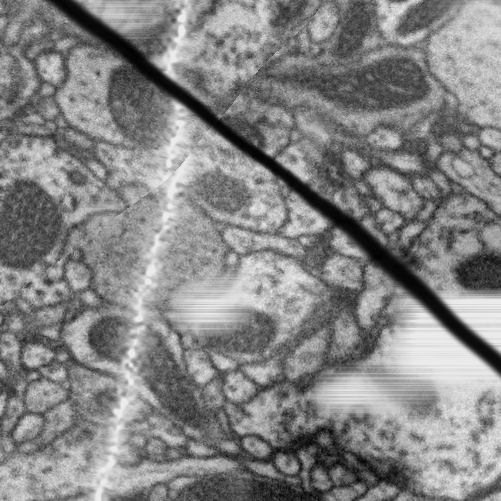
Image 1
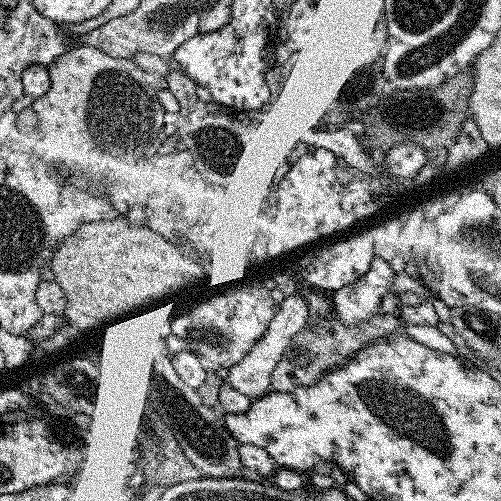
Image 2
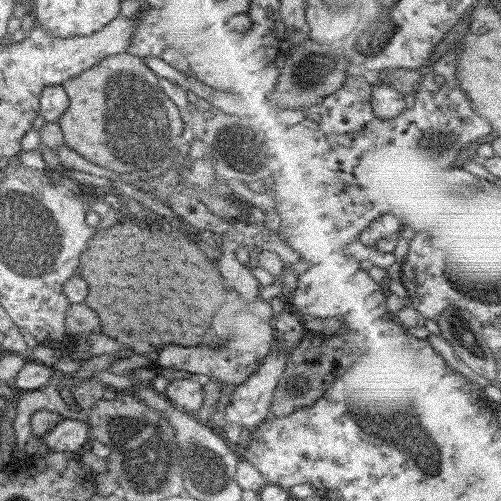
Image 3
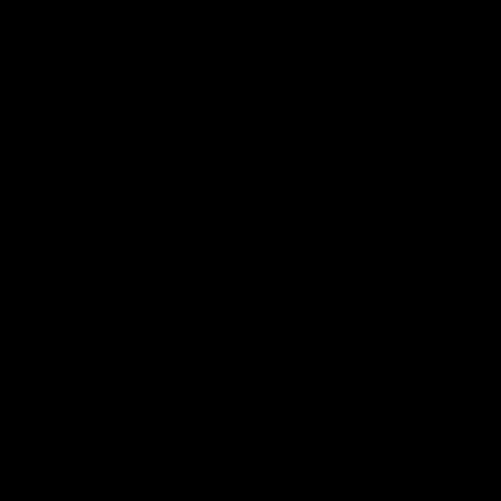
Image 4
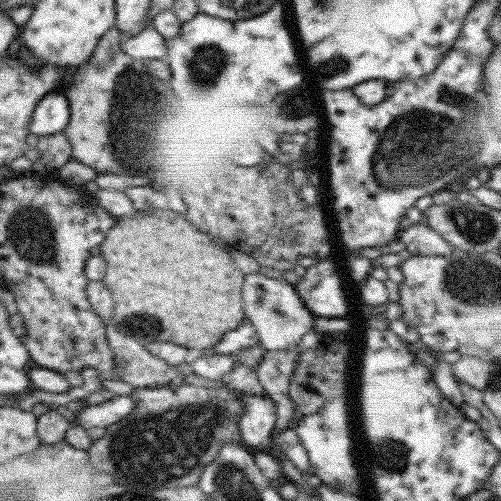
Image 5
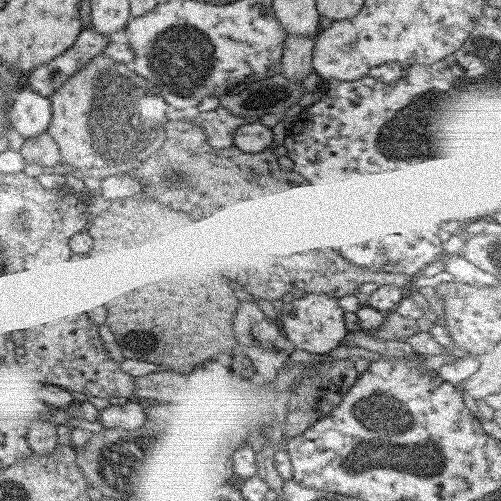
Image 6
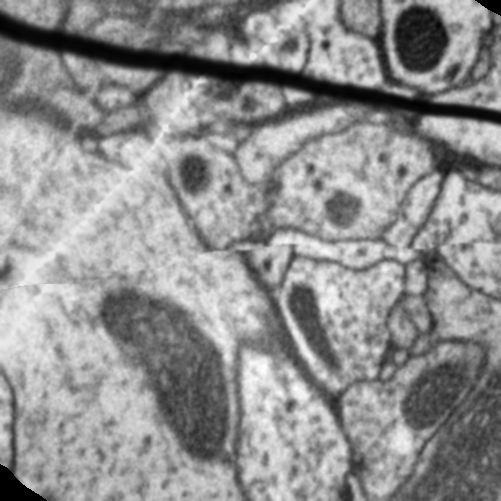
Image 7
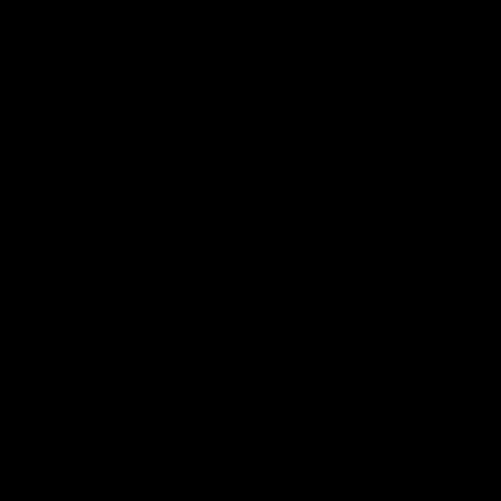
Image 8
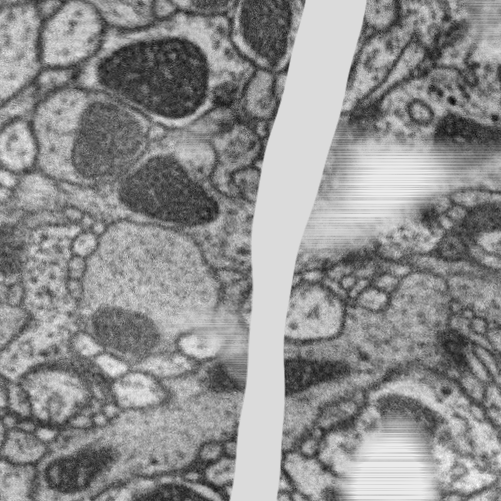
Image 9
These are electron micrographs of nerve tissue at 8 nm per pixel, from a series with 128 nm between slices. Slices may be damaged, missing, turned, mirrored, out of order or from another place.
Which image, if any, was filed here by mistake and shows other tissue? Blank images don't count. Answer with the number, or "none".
7

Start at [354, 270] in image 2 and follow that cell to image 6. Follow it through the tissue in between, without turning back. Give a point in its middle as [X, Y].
[314, 324]

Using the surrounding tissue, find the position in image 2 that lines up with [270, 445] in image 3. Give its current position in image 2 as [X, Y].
[280, 424]

